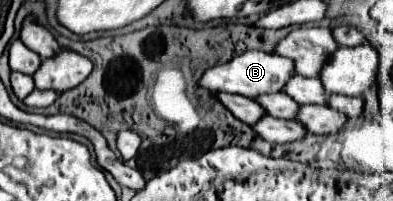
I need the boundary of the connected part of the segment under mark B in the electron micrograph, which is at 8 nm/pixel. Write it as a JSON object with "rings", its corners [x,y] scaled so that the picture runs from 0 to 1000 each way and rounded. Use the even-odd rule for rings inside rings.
{"rings":[[[636,249],[636,259],[621,259],[601,289],[590,289],[585,308],[575,308],[565,328],[545,328],[545,338],[524,348],[519,378],[509,388],[509,428],[529,438],[539,458],[585,458],[585,468],[616,468],[631,488],[651,488],[667,468],[712,458],[728,428],[728,398],[738,398],[738,378],[748,378],[748,368],[753,368],[748,299],[738,299],[728,279],[707,279],[707,269]]]}

